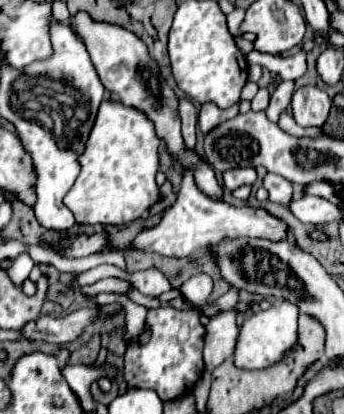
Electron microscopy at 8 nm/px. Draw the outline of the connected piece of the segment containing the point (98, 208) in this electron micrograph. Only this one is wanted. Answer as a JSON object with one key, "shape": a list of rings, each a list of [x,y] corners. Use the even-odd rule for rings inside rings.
{"shape":[[[104,100],[86,150],[80,156],[82,172],[64,198],[76,222],[90,226],[120,226],[140,218],[144,210],[160,198],[156,186],[160,144],[152,122],[140,110],[126,108],[120,100]]]}

